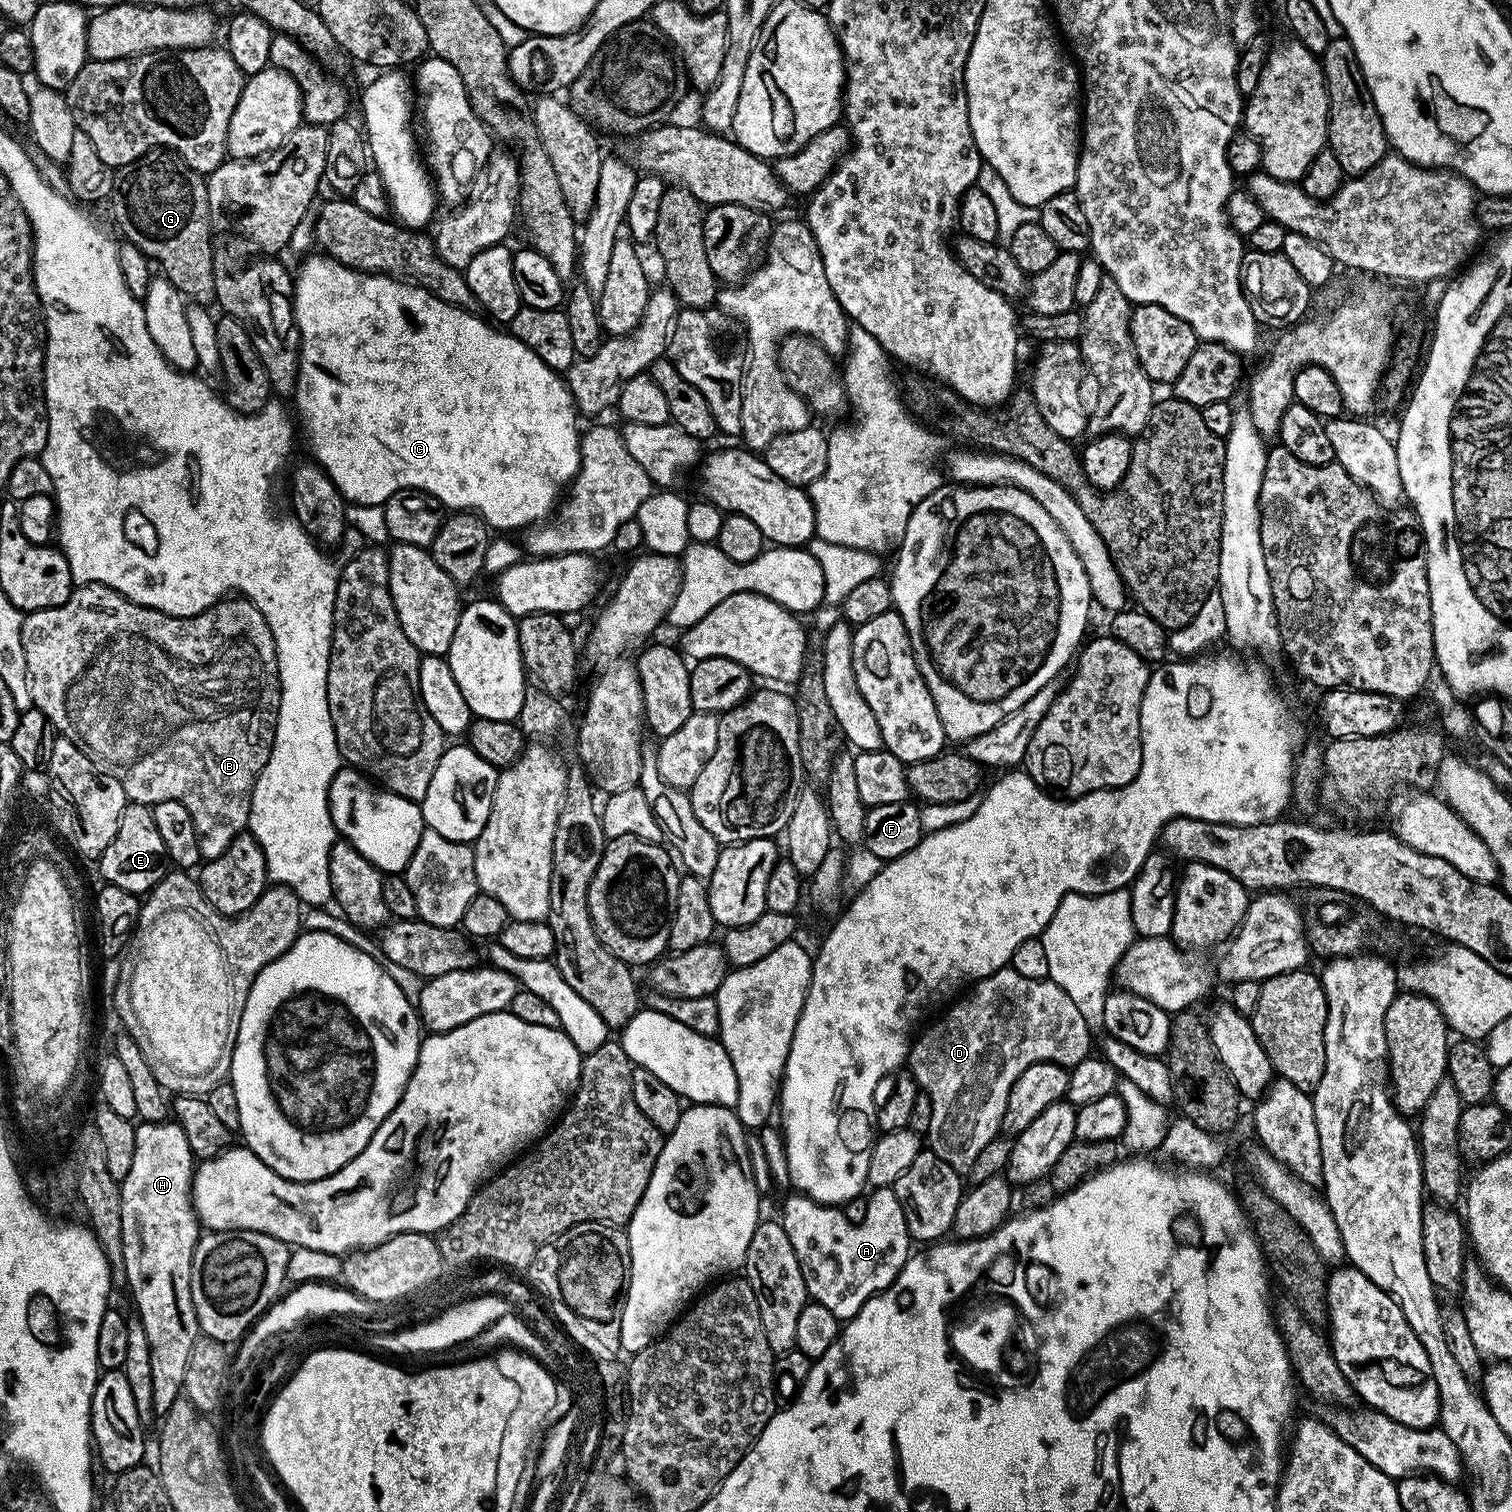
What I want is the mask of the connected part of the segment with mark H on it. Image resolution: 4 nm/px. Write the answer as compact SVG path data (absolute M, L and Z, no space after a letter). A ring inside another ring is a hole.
M161 1122L158 1124L136 1124L136 1141L134 1142L134 1163L130 1165L130 1174L119 1181L120 1197L122 1198L122 1246L124 1247L124 1280L132 1291L132 1300L136 1303L135 1315L144 1323L146 1338L150 1342L150 1374L154 1378L154 1402L153 1413L163 1418L174 1406L174 1402L181 1399L184 1391L184 1379L186 1378L186 1362L190 1362L190 1350L194 1350L194 1342L201 1335L200 1323L194 1310L192 1301L192 1259L196 1243L202 1235L202 1225L196 1218L196 1208L192 1204L192 1174L194 1171L194 1157L190 1150L190 1142L186 1142L186 1134L182 1134L179 1124L175 1122Z

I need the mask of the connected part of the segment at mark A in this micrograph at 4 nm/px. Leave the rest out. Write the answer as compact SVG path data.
M895 1187L878 1188L871 1194L873 1196L867 1197L866 1222L861 1224L851 1224L839 1207L819 1204L809 1196L799 1194L785 1198L784 1213L778 1216L786 1230L786 1238L790 1238L790 1246L794 1246L794 1254L798 1254L798 1266L802 1270L809 1297L815 1303L826 1306L826 1310L842 1322L853 1320L868 1299L890 1287L910 1255L906 1214L902 1214L902 1202L898 1202Z

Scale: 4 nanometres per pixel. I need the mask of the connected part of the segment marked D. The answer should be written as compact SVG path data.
M1011 966L1000 968L984 980L975 981L969 1000L960 1000L948 1012L945 1020L936 1020L924 1033L913 1039L906 1061L907 1071L916 1079L916 1086L930 1098L930 1130L926 1134L927 1147L942 1162L950 1162L958 1173L967 1173L974 1166L974 1158L986 1142L1001 1135L1002 1114L1006 1114L1006 1098L1023 1072L1038 1062L1054 1062L1066 1069L1089 1059L1093 1029L1082 1018L1078 1006L1070 1002L1066 990L1053 980L1022 978Z

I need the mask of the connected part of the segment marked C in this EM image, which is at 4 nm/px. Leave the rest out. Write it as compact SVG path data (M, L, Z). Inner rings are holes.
M327 254L319 255L310 257L301 266L300 273L297 271L294 276L292 309L300 328L300 377L296 380L294 403L308 431L311 459L323 468L347 503L384 505L396 492L417 488L438 497L445 509L479 514L489 529L501 528L499 531L504 534L510 533L508 531L511 528L524 530L537 522L547 521L561 503L566 489L576 479L576 472L580 468L582 428L576 425L576 406L572 403L572 395L561 373L546 366L546 362L542 362L534 350L518 342L518 338L507 331L492 332L493 325L487 319L479 320L479 315L447 304L419 284L387 274L349 268Z

